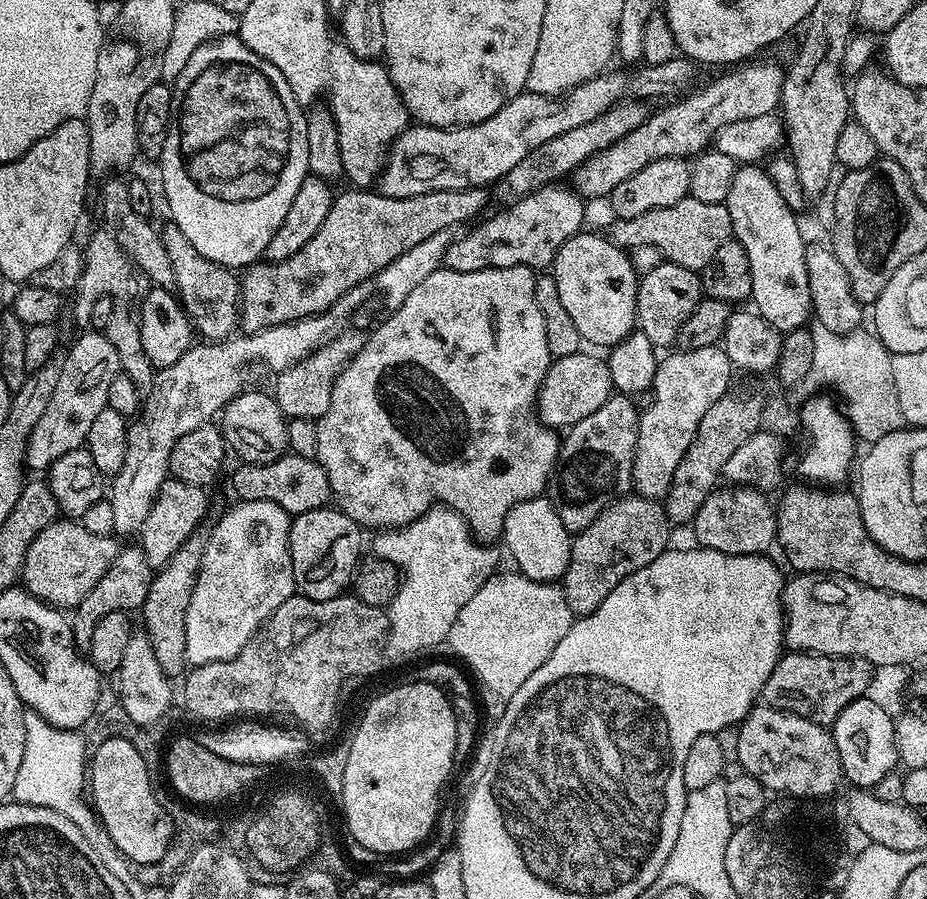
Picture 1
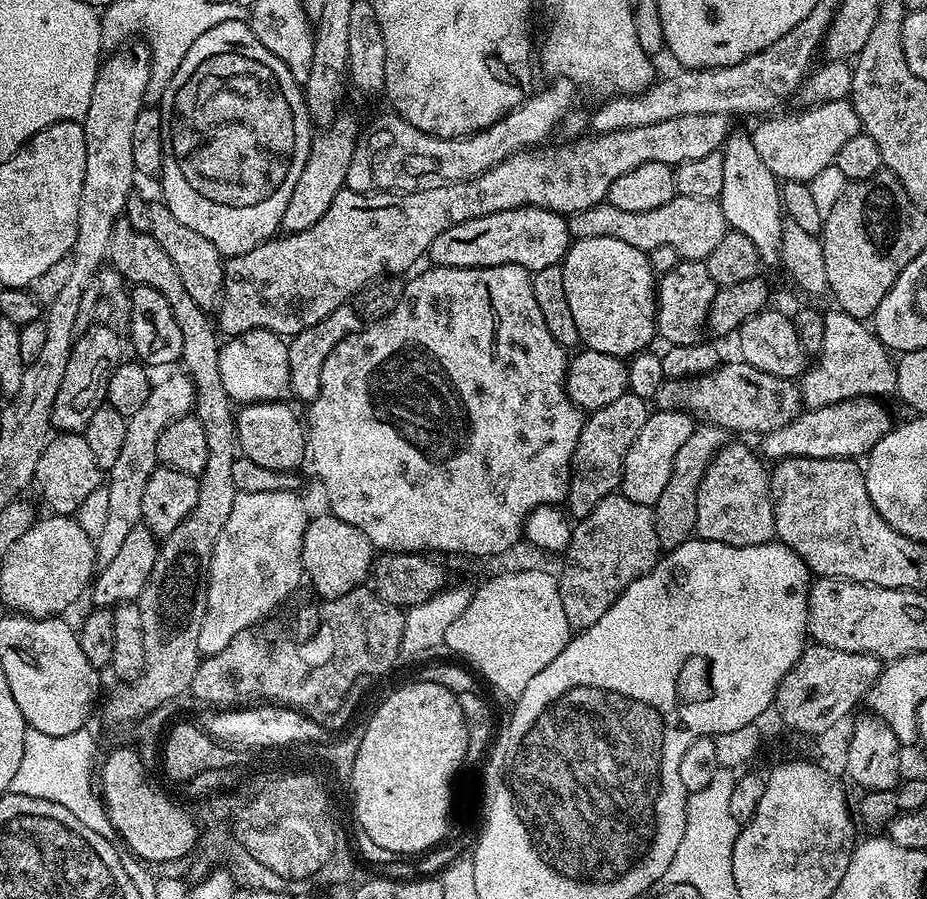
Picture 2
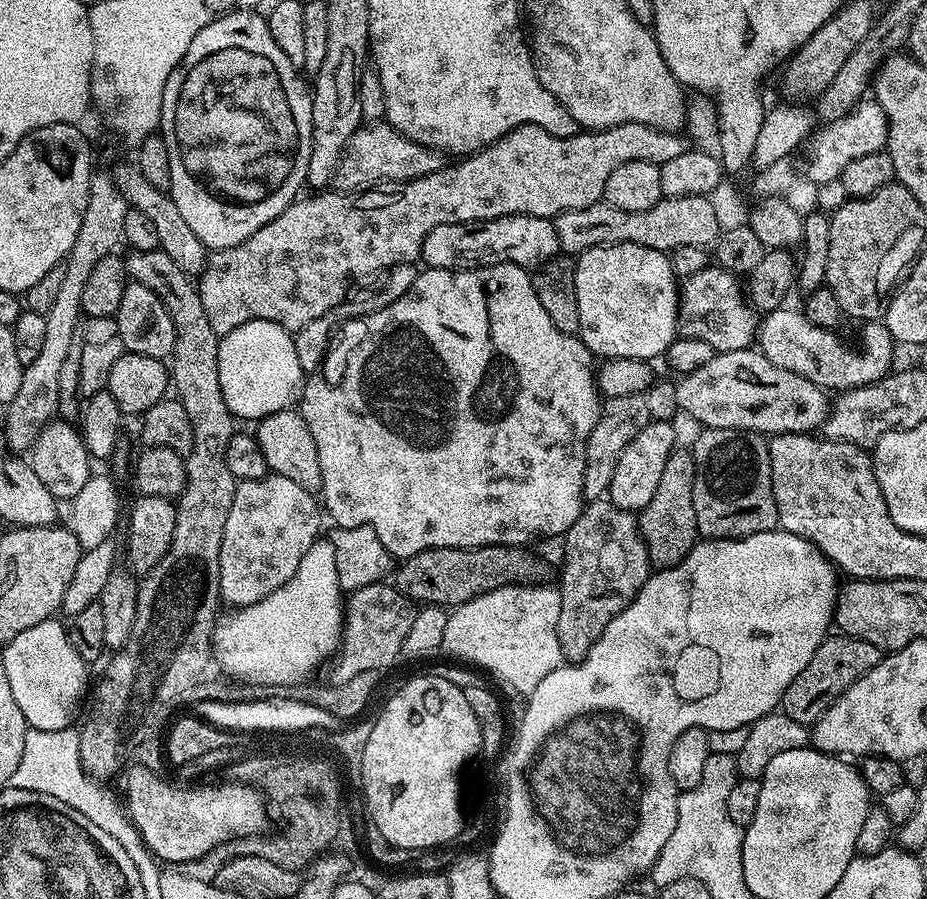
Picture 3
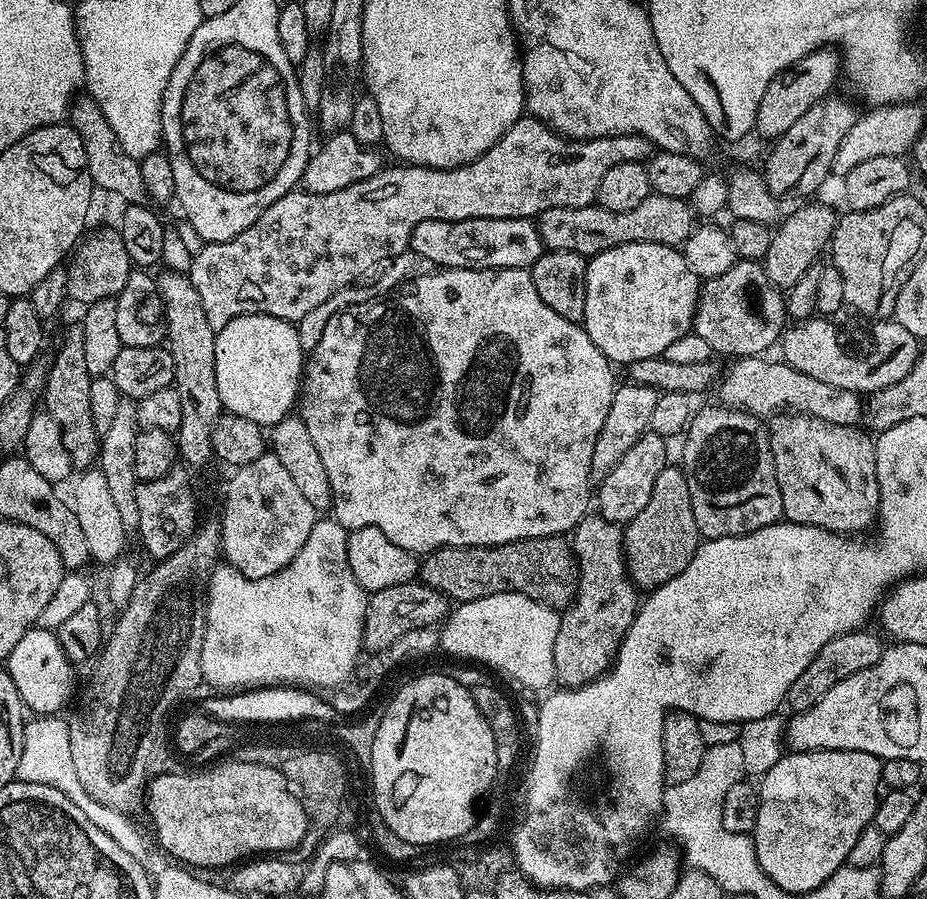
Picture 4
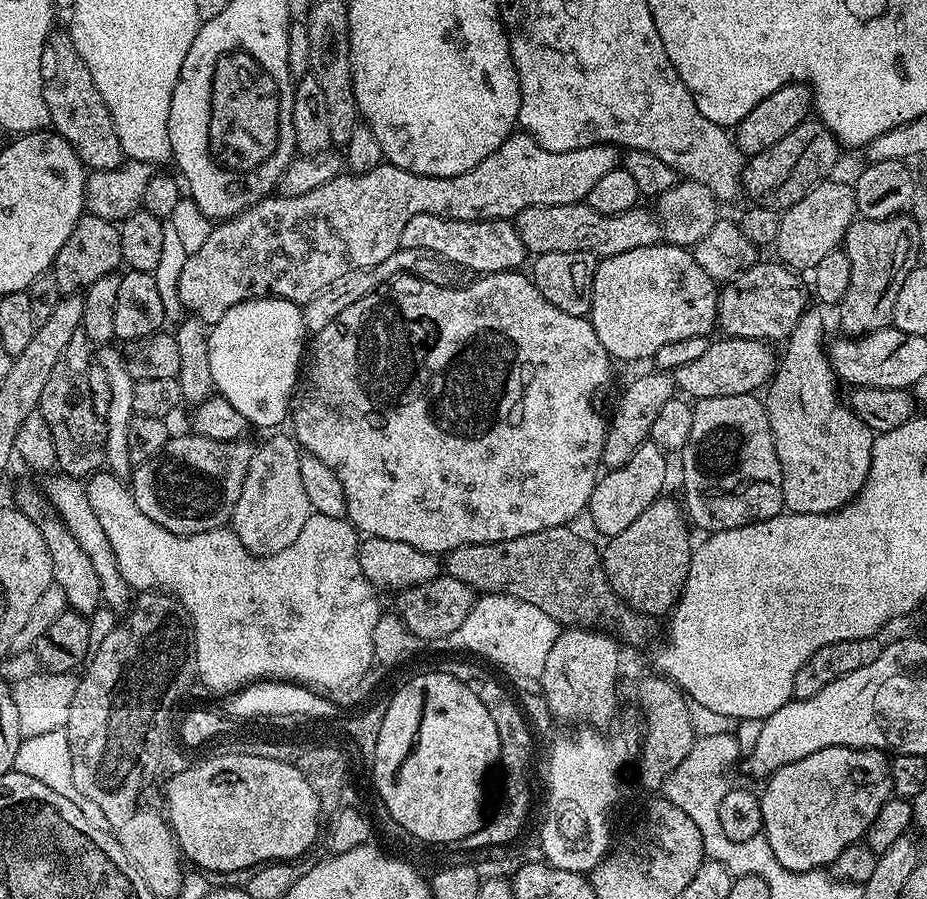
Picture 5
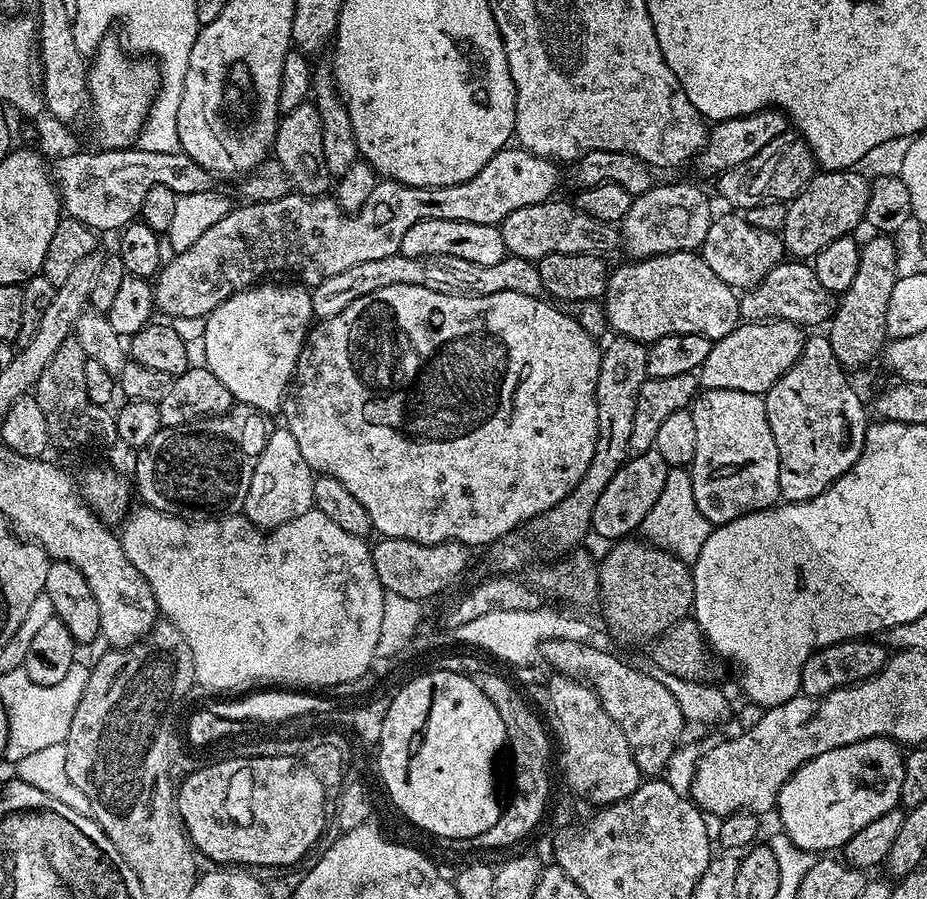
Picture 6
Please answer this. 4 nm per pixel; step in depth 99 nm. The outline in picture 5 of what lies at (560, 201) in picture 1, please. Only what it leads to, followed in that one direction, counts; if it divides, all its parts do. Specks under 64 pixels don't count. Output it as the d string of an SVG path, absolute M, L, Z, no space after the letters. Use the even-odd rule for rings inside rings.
M414 214L402 229L400 246L434 250L434 254L446 258L457 268L476 272L472 274L510 272L525 267L526 249L512 220L451 220L448 216Z

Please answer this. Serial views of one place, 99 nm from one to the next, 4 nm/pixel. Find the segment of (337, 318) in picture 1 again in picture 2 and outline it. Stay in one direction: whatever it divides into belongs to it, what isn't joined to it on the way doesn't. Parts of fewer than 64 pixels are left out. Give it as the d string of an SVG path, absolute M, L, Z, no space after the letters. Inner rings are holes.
M177 370L173 376L165 380L157 379L150 390L150 398L132 416L127 417L126 442L122 442L122 450L118 453L114 466L107 469L106 487L110 494L110 515L102 534L95 537L96 563L100 568L110 566L110 561L118 555L125 538L130 530L141 527L144 515L142 514L142 493L146 490L146 478L158 467L156 462L156 447L158 434L172 421L189 415L196 407L196 387L192 379L183 371Z

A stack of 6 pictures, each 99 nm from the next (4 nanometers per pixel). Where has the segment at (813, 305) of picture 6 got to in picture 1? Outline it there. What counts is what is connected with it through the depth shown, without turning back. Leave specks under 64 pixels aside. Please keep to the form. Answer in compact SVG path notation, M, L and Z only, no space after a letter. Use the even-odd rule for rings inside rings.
M667 262L654 266L650 274L639 277L636 286L636 328L650 338L657 350L671 349L682 322L694 314L701 298L700 277L693 269Z

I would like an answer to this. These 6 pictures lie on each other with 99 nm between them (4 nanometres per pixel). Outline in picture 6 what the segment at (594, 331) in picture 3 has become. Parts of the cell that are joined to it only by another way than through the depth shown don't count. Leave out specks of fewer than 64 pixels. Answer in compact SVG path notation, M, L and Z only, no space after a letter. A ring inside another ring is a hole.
M695 251L690 252L674 252L674 253L662 253L660 256L646 257L644 259L637 259L635 262L625 262L621 268L613 267L611 269L608 285L604 291L602 297L602 303L604 306L604 319L609 329L613 328L613 333L616 336L625 336L631 340L639 340L641 344L647 346L652 341L662 338L663 336L669 336L677 332L678 334L698 334L699 336L705 336L707 340L717 341L722 338L726 338L726 334L730 334L732 331L742 323L742 317L740 314L740 296L737 289L732 288L726 282L722 282L722 278L718 278L718 274L714 274L714 270L710 270L710 266L706 266L704 257L697 254Z

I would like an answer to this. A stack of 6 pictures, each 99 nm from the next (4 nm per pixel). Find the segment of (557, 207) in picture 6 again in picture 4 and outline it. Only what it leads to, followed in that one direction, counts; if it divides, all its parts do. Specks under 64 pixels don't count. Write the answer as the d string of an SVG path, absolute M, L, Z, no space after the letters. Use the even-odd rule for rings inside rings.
M653 194L646 198L646 202L634 206L634 210L606 210L595 203L585 208L551 208L535 217L534 223L545 249L570 250L591 258L626 242L683 245L684 239L697 227L698 216L688 200Z

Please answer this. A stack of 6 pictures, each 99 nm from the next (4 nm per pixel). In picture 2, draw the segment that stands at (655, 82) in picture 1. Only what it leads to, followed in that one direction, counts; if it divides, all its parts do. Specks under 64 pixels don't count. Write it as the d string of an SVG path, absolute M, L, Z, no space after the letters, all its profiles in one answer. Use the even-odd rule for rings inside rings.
M555 79L551 84L552 88L548 88L545 92L536 92L529 95L523 100L523 102L514 109L513 112L508 112L498 122L494 122L494 126L490 126L485 132L475 132L469 136L459 136L458 138L438 138L437 136L431 136L426 134L422 130L418 130L418 126L410 126L410 122L406 122L401 116L396 115L395 112L388 110L385 111L385 116L380 116L372 125L368 128L368 133L361 135L356 142L356 149L354 150L354 158L350 158L350 170L346 170L346 182L345 188L351 190L351 192L421 192L422 190L434 190L438 186L446 186L447 184L457 184L463 180L475 180L476 177L481 176L486 170L490 170L494 166L498 166L498 162L502 162L506 158L510 158L514 154L525 150L535 149L537 146L543 145L544 140L564 119L568 116L568 111L576 104L576 95L578 95L578 89L575 84L572 84L569 80L557 80Z

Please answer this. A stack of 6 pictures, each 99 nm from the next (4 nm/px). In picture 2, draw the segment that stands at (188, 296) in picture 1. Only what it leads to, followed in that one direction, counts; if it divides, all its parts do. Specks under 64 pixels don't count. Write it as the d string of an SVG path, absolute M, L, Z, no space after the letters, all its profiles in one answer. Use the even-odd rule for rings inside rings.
M166 206L157 207L153 211L151 234L158 242L158 246L162 246L166 254L170 254L170 262L174 262L174 270L178 270L190 298L194 298L194 302L198 302L200 308L215 309L224 294L225 257L221 256L214 242L209 242L207 238L202 238L202 234L190 230L190 226L178 222L178 218L174 218L174 214L170 214Z

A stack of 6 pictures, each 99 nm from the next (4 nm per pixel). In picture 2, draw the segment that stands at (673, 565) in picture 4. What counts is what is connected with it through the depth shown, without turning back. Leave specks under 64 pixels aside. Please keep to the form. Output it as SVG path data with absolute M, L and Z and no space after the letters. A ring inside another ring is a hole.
M700 422L693 427L690 438L686 438L686 443L678 449L670 474L670 482L666 482L666 487L662 490L662 498L658 498L654 506L656 533L660 539L661 549L677 548L695 533L698 518L698 486L702 482L702 474L706 474L706 466L710 466L710 462L716 457L717 450L723 448L729 440L729 433L723 428Z

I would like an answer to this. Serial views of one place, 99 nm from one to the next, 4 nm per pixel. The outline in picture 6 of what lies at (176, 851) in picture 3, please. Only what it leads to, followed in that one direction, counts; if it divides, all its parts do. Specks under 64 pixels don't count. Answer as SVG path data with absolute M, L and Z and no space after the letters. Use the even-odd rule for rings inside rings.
M250 757L235 766L230 761L209 762L205 768L192 772L184 781L179 781L176 794L176 809L188 831L192 847L201 857L213 860L216 866L252 866L284 870L296 866L314 846L326 827L325 790L318 782L318 774L303 759L286 757Z

